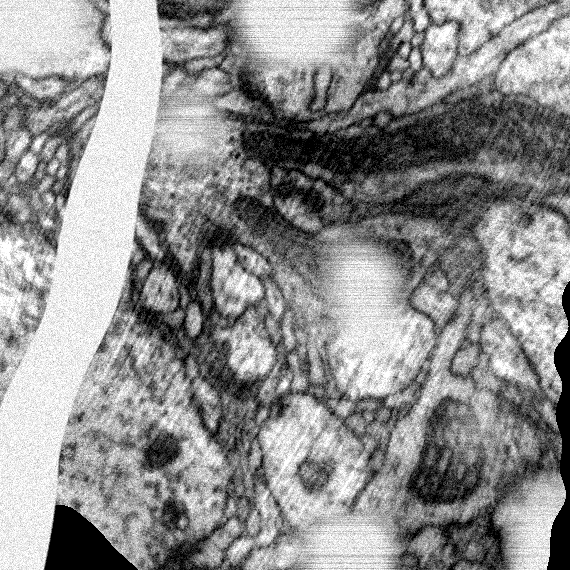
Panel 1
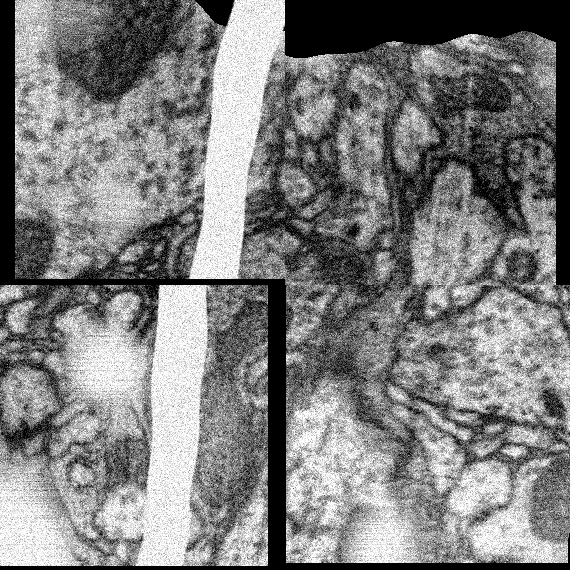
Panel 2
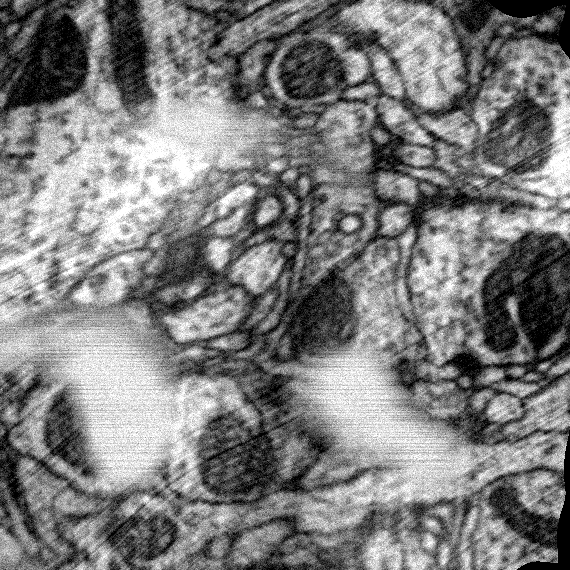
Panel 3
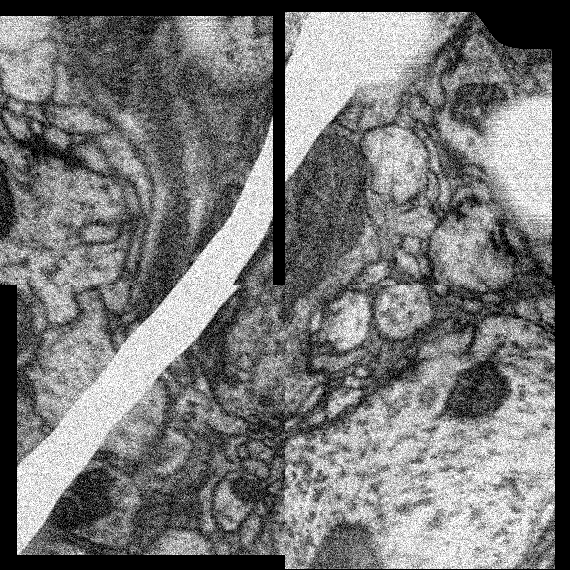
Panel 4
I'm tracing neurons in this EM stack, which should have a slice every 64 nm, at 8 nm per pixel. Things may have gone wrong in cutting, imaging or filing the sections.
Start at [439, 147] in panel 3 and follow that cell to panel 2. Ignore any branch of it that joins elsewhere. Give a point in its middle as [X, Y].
[435, 302]

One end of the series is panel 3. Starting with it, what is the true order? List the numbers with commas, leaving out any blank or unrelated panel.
3, 1, 4, 2

